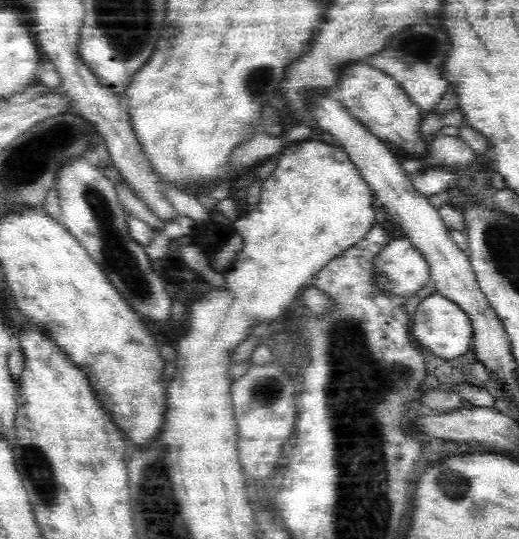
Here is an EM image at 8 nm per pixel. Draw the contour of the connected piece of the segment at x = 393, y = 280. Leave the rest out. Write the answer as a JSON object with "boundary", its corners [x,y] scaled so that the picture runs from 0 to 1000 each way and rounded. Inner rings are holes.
{"boundary":[[[761,440],[746,451],[721,477],[713,503],[717,503],[721,532],[742,547],[767,547],[784,553],[827,525],[827,494],[811,477],[811,469],[798,462],[788,443]]]}

